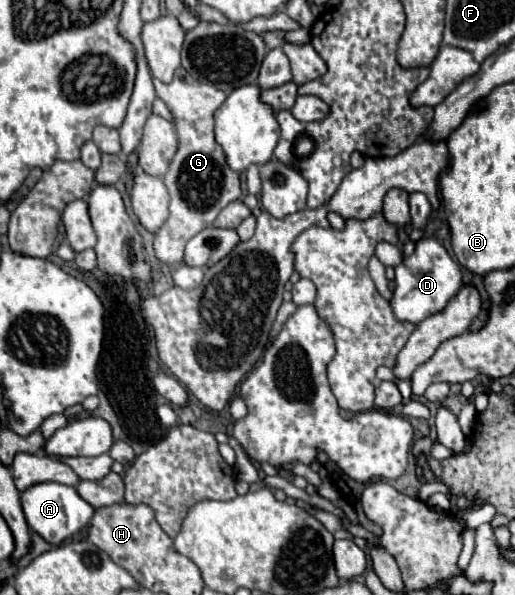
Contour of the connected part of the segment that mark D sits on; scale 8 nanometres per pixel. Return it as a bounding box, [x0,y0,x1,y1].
[391,237,463,325]

